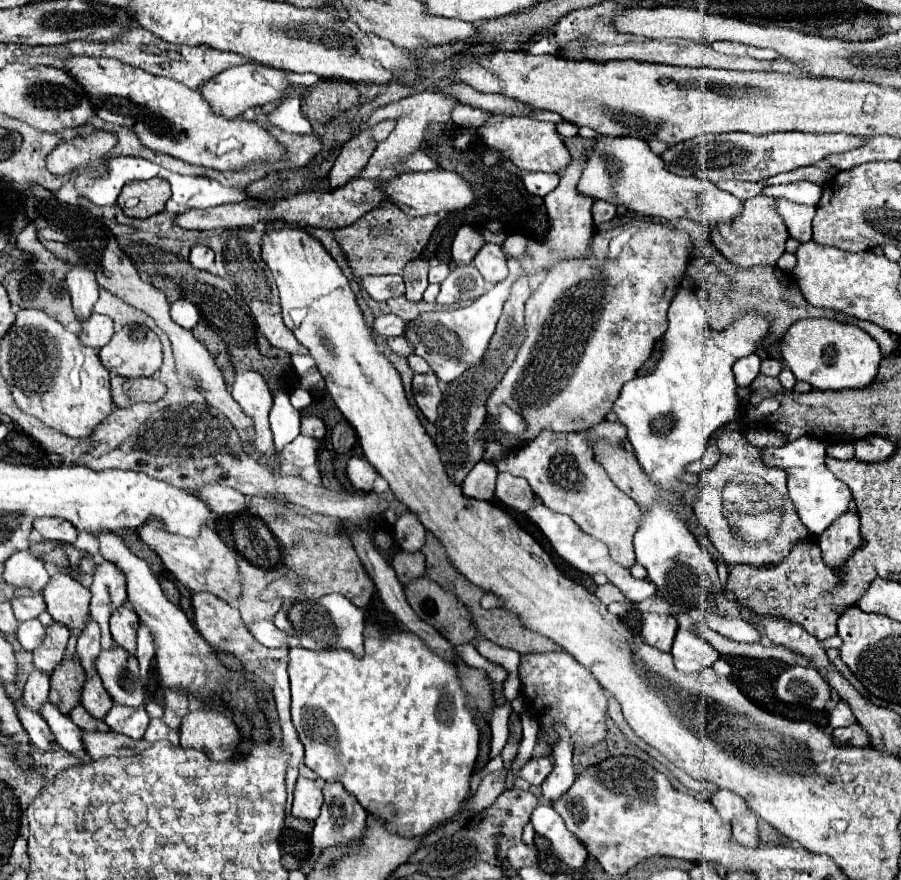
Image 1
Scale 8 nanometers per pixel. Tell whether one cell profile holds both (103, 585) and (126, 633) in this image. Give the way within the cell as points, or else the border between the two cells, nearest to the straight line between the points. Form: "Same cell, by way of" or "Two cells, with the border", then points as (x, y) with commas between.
Two cells, with the border (115, 646), (109, 628), (109, 622), (111, 621), (112, 613), (116, 612), (116, 609), (119, 609), (120, 607), (122, 607), (122, 605), (128, 605)

